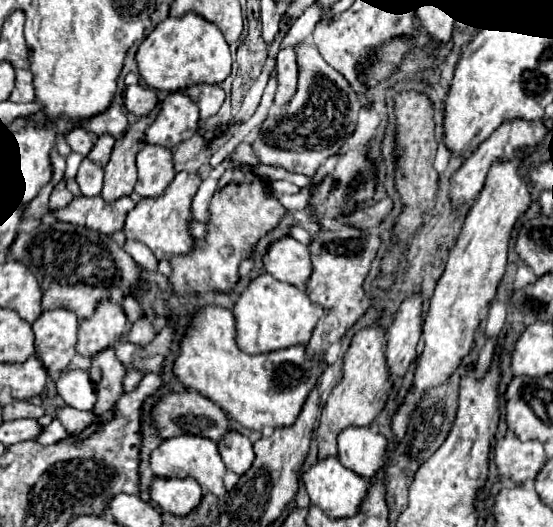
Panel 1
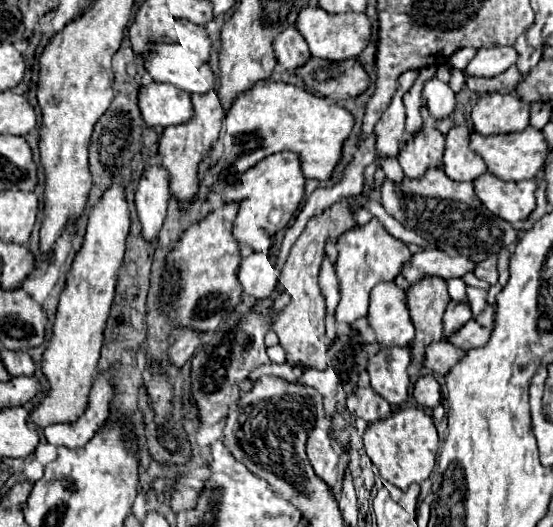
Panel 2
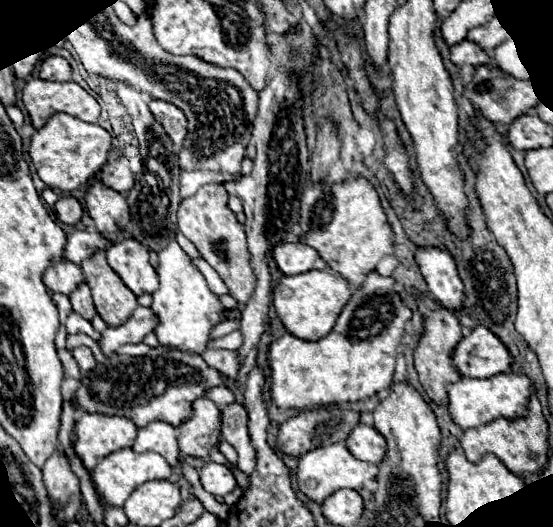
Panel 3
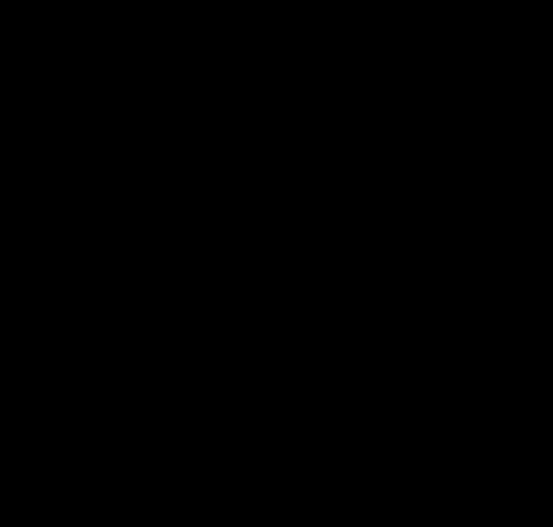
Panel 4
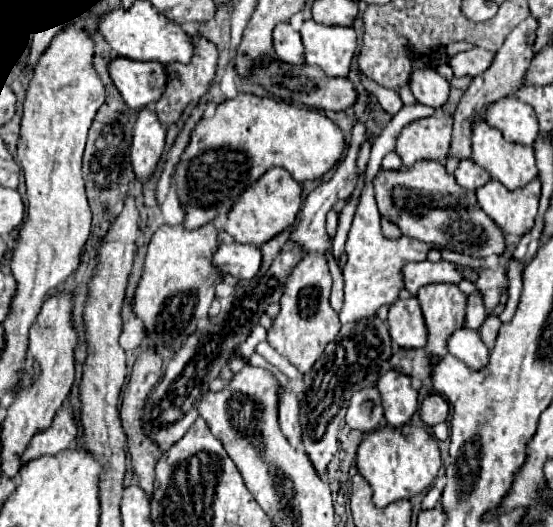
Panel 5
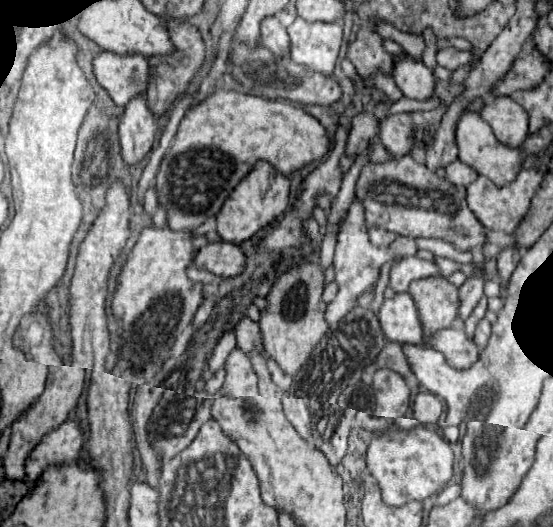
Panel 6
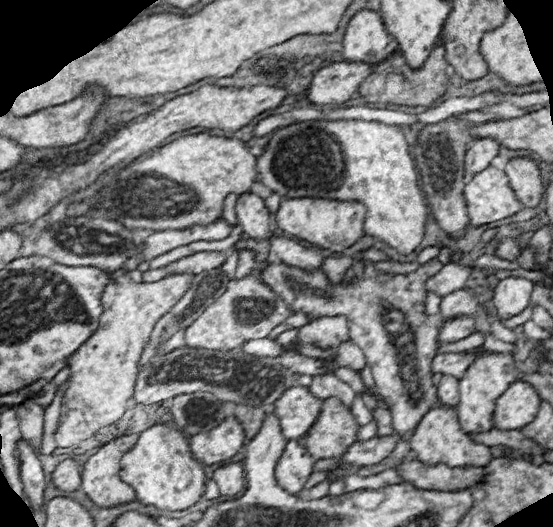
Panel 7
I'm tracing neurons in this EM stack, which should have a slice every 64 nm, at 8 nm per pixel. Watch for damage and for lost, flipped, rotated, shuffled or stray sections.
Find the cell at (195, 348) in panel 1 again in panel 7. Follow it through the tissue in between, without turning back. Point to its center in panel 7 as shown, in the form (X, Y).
(358, 161)

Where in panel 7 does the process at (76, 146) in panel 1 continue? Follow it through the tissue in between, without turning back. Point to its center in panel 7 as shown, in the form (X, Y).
(296, 466)

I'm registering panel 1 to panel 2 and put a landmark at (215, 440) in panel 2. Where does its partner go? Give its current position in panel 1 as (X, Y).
(371, 114)

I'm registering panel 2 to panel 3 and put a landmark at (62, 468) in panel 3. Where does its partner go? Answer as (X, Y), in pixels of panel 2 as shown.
(551, 194)

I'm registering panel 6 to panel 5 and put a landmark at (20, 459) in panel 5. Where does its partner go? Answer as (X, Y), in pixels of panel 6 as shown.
(31, 461)

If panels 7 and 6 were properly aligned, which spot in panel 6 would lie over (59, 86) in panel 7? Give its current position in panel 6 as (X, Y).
(26, 368)

